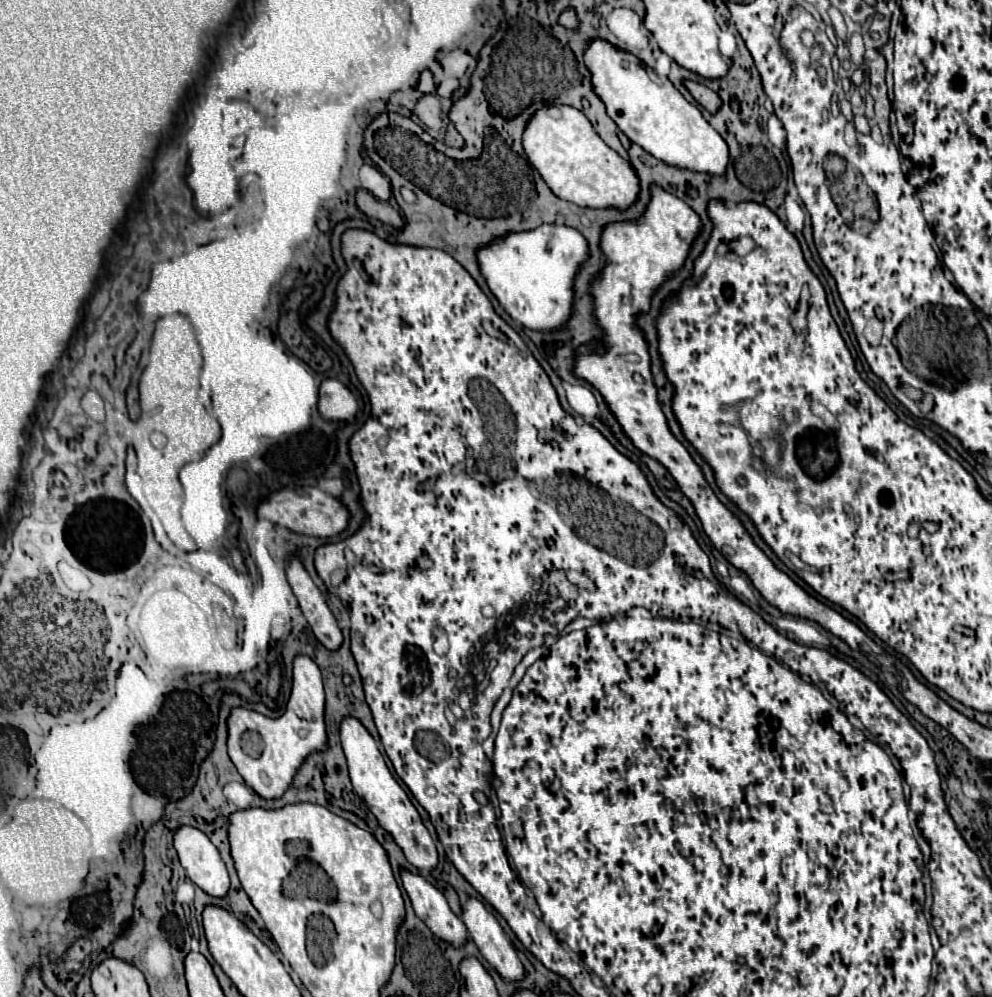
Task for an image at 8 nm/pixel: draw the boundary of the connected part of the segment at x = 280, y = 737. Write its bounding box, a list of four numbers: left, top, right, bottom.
[228,655,326,799]

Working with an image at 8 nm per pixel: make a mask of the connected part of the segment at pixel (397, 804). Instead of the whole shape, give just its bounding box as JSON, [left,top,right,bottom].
[340,717,438,871]

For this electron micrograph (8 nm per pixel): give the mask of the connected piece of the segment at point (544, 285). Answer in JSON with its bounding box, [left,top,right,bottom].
[478,215,590,331]

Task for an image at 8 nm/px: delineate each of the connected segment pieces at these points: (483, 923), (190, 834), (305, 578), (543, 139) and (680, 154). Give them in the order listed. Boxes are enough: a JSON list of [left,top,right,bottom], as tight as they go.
[[462,897,526,981],[174,827,230,897],[286,559,344,651],[524,105,640,209],[584,39,730,175]]

